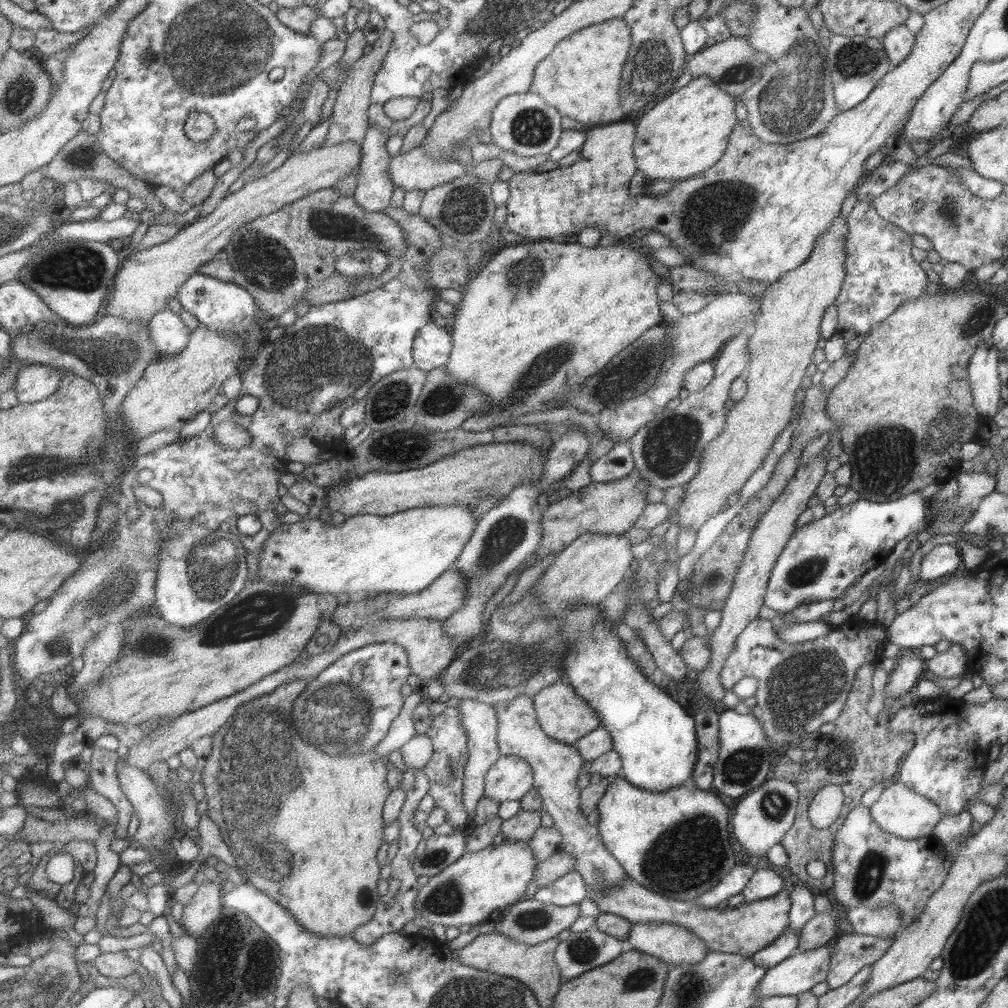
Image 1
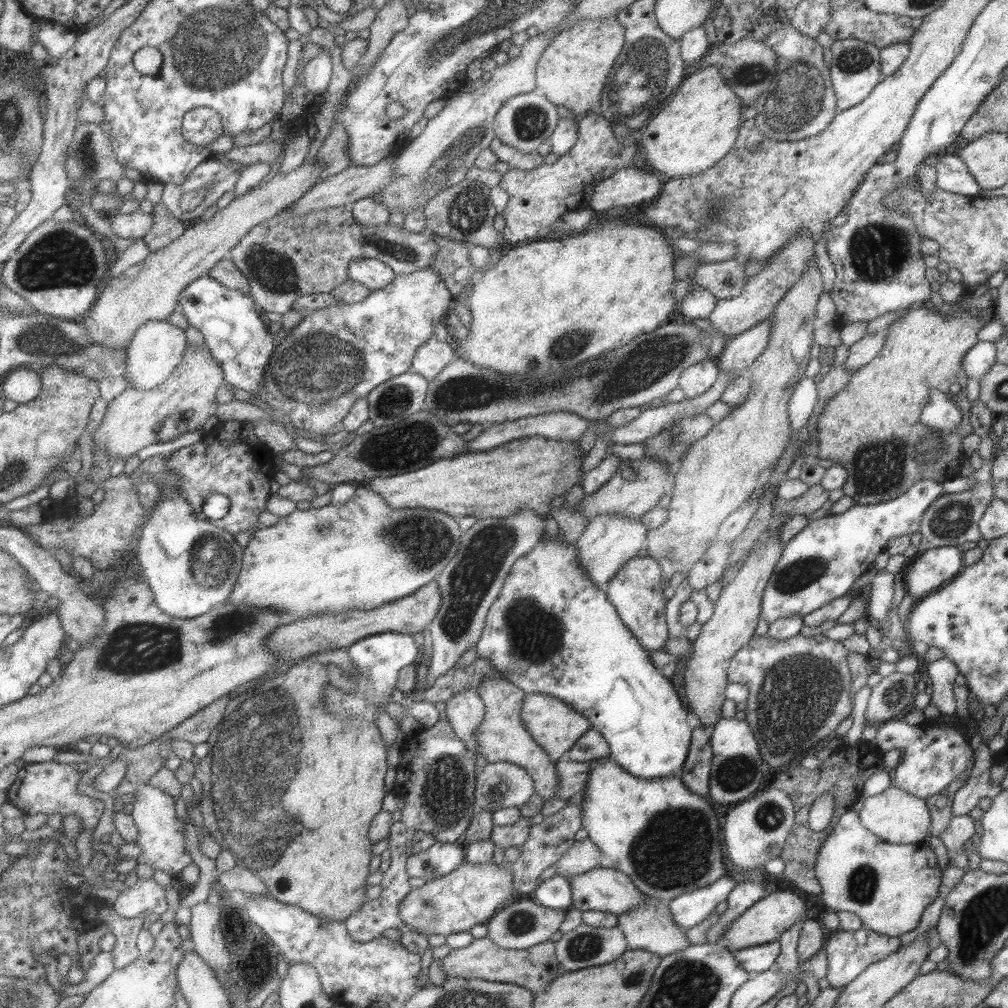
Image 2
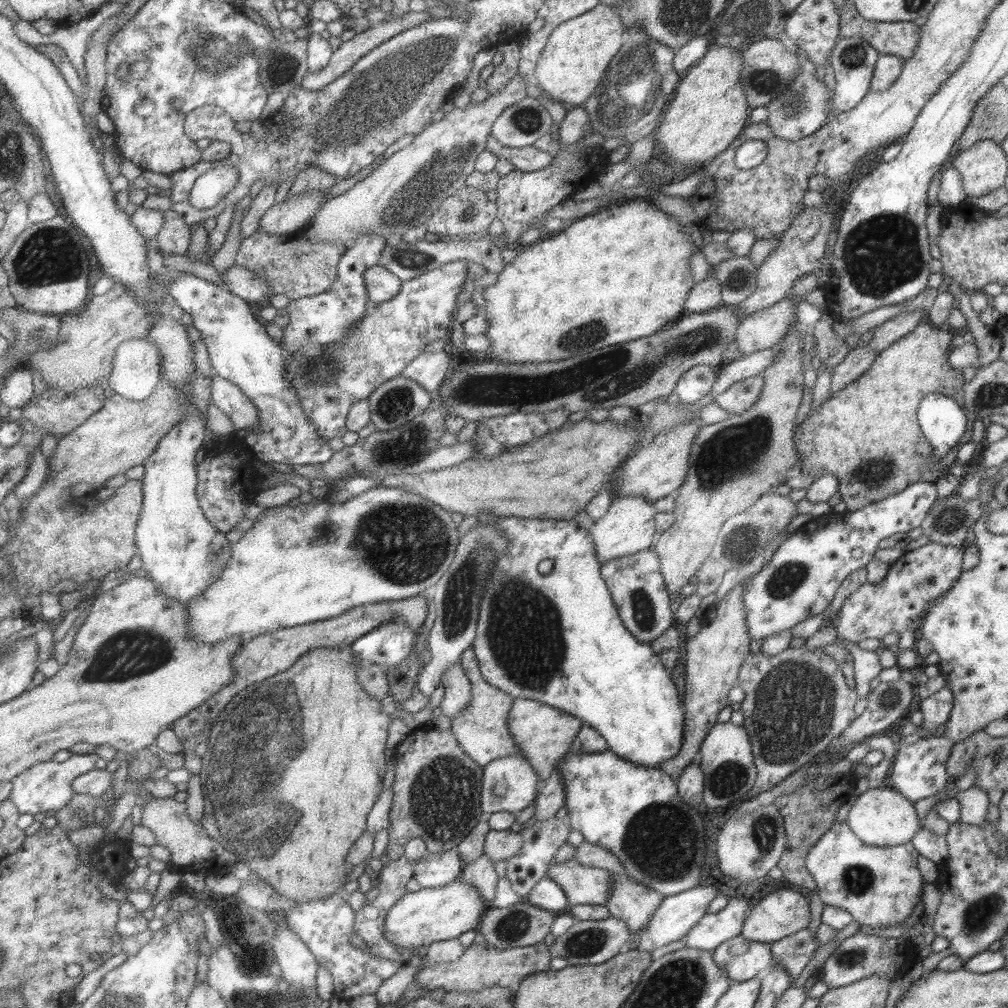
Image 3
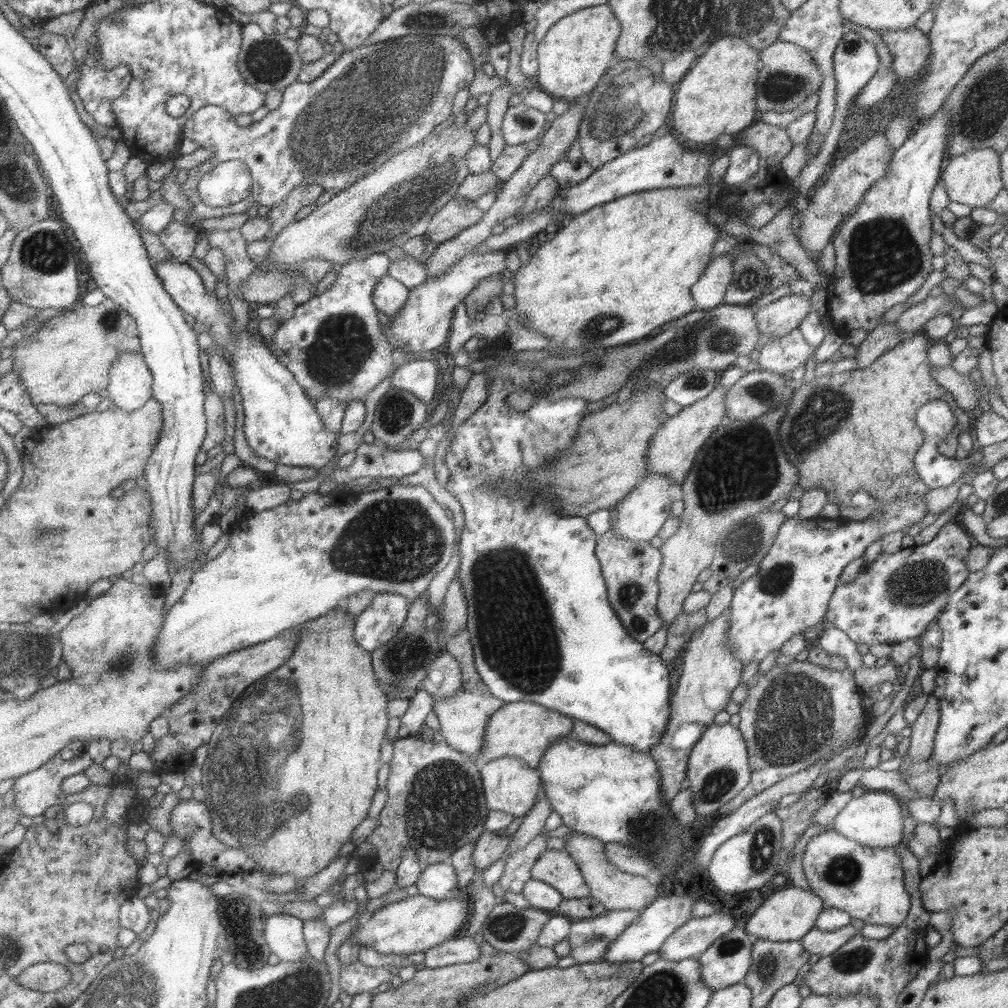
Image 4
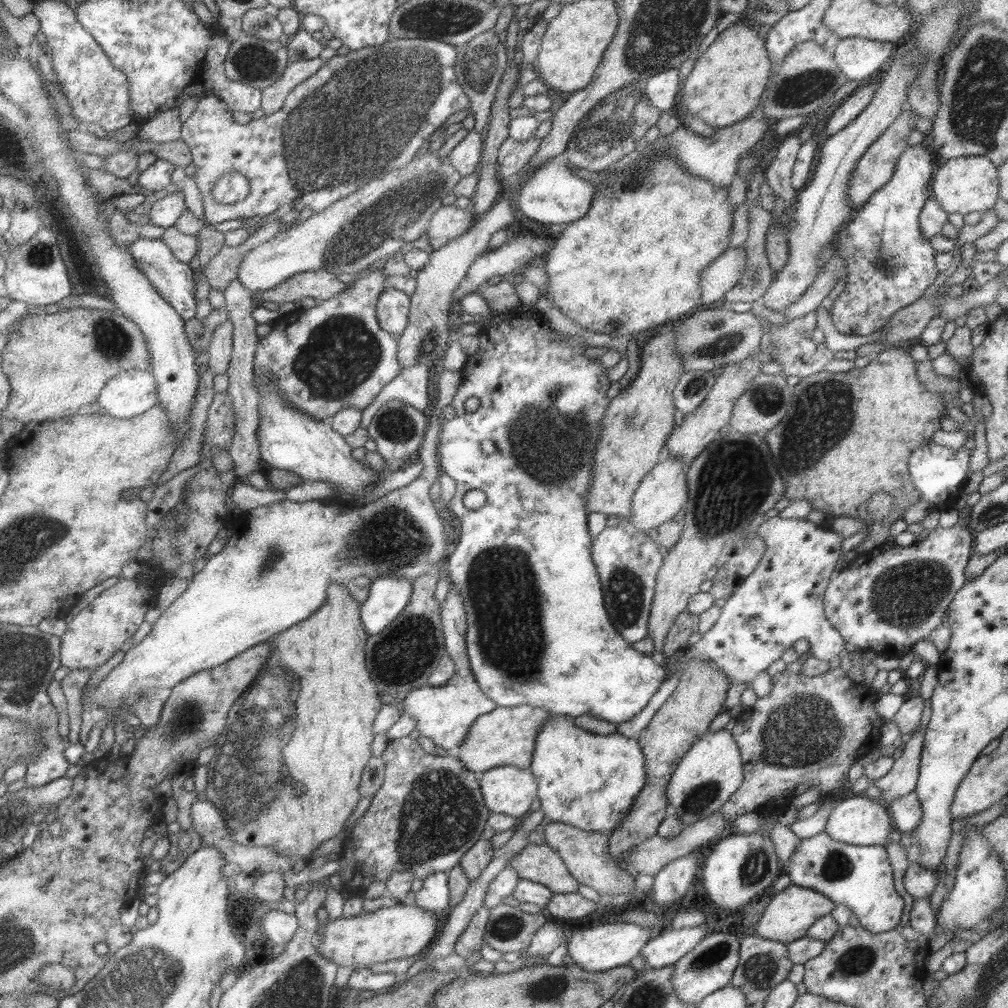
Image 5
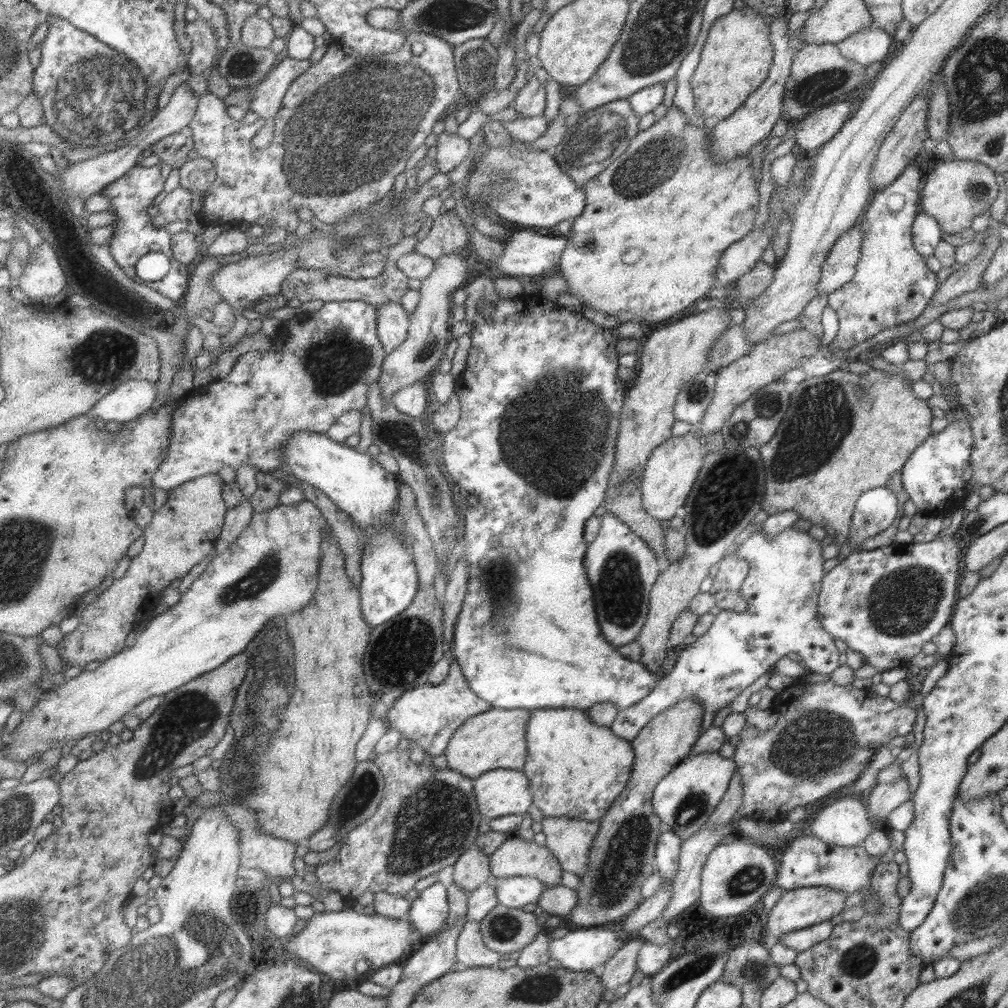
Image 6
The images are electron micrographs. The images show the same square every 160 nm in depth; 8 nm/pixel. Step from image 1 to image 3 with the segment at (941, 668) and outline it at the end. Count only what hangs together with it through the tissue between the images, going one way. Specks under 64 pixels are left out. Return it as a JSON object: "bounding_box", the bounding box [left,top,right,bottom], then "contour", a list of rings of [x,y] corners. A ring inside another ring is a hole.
{"bounding_box":[918,687,952,738],"contour":[[[942,687],[936,693],[919,701],[918,710],[922,714],[920,728],[922,737],[928,738],[940,724],[949,716],[952,705],[952,694],[948,688]]]}

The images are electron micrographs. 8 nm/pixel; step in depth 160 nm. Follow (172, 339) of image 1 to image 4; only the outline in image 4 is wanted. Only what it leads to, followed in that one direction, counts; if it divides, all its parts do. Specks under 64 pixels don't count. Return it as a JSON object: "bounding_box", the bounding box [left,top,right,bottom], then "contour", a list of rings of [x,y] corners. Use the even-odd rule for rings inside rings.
{"bounding_box":[108,352,154,411],"contour":[[[142,352],[120,356],[110,374],[108,396],[119,409],[137,411],[154,399],[154,373]]]}

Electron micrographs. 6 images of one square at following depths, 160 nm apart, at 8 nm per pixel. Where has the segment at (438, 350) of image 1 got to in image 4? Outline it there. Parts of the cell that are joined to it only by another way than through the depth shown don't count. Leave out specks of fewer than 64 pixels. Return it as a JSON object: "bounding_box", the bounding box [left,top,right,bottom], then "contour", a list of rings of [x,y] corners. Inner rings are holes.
{"bounding_box":[390,359,437,403],"contour":[[[414,359],[397,365],[390,378],[393,388],[413,394],[421,403],[429,403],[435,394],[437,366],[429,359]]]}

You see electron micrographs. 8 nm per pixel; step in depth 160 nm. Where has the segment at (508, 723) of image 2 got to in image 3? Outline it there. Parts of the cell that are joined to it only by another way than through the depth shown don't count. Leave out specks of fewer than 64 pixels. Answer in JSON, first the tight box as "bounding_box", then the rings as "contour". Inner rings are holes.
{"bounding_box":[449,646,523,767],"contour":[[[471,646],[467,647],[460,657],[458,664],[470,682],[470,699],[466,707],[461,709],[457,716],[450,718],[449,729],[453,733],[457,744],[480,767],[484,767],[493,759],[504,756],[523,757],[522,752],[514,745],[506,725],[506,716],[514,698],[483,680]]]}

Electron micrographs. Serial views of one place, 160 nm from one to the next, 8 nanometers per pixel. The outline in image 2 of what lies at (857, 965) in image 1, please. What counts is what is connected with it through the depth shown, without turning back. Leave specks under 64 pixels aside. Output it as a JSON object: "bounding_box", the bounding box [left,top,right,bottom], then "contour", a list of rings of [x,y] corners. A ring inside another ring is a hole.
{"bounding_box":[823,928,900,988],"contour":[[[867,928],[859,930],[830,932],[827,935],[823,950],[826,952],[828,969],[826,979],[833,988],[842,988],[850,983],[864,968],[870,964],[887,958],[900,947],[900,940],[897,937],[881,935]]]}

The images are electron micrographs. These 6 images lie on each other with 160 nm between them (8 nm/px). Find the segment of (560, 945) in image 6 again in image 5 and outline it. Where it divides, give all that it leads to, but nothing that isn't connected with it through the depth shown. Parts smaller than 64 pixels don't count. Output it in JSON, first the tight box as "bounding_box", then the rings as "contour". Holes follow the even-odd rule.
{"bounding_box":[567,921,662,972],"contour":[[[601,921],[599,924],[593,923],[572,933],[567,944],[567,951],[571,957],[571,964],[586,970],[587,972],[603,972],[616,966],[625,966],[629,960],[639,954],[643,944],[651,940],[653,936],[659,934],[662,929],[643,928],[641,925]]]}

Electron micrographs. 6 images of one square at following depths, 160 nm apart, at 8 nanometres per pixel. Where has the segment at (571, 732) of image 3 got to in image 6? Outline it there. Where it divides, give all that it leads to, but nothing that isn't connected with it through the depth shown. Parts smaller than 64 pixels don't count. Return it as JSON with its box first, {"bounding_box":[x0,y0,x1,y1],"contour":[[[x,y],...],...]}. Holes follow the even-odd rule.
{"bounding_box":[445,707,526,779],"contour":[[[491,707],[485,712],[465,719],[449,738],[445,755],[446,767],[471,779],[482,772],[506,768],[521,770],[526,757],[525,725],[526,709],[502,709]]]}

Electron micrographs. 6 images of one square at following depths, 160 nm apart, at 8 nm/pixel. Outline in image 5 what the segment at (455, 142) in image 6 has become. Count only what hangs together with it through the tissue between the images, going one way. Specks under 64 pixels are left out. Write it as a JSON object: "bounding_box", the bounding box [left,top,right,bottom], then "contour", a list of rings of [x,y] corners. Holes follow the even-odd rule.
{"bounding_box":[446,129,482,176],"contour":[[[470,129],[464,138],[446,155],[449,164],[462,176],[477,170],[481,158],[482,134]]]}

